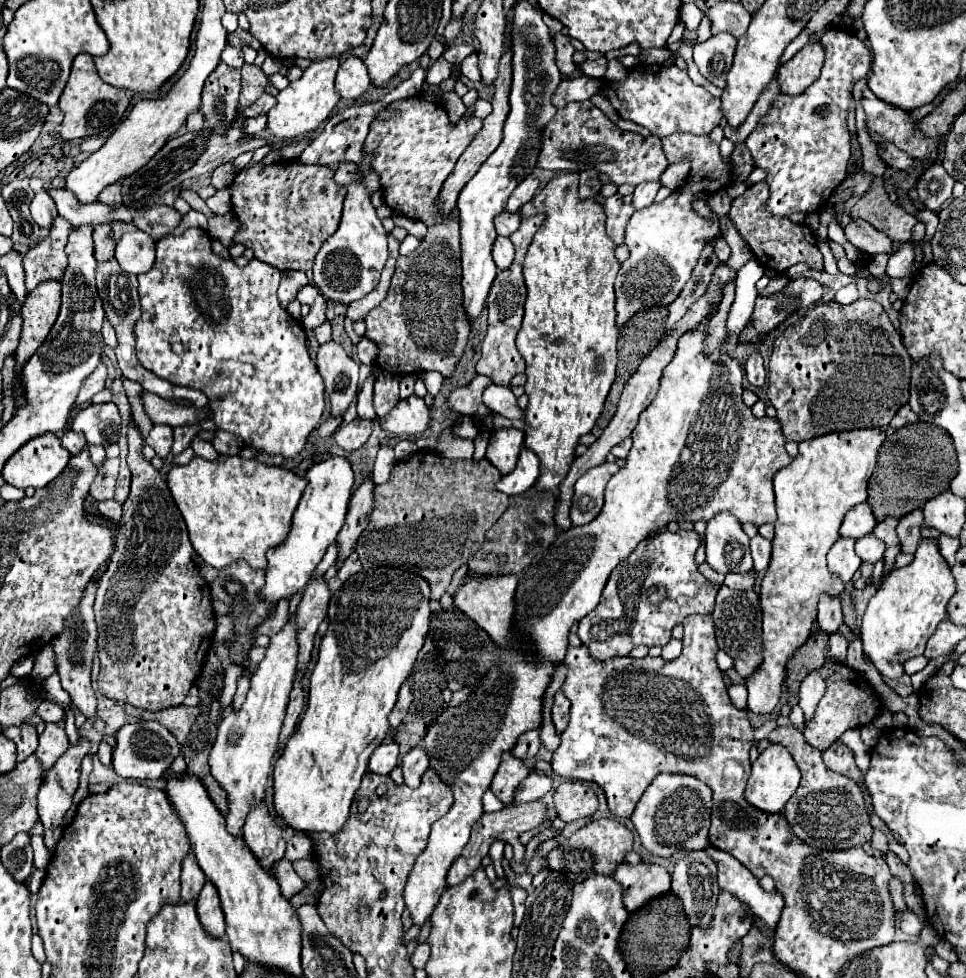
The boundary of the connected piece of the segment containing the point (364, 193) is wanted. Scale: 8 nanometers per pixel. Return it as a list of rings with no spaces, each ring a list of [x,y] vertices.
[[[364,152],[362,162],[356,168],[356,182],[352,182],[352,186],[348,186],[346,190],[346,198],[344,198],[344,212],[342,212],[342,222],[338,226],[338,230],[322,244],[320,252],[314,258],[314,286],[324,294],[326,300],[332,302],[354,302],[364,298],[368,292],[372,292],[378,282],[380,282],[380,272],[386,264],[388,258],[388,232],[384,230],[380,218],[376,216],[376,208],[372,206],[368,188],[366,188],[366,174],[372,170],[372,152]]]

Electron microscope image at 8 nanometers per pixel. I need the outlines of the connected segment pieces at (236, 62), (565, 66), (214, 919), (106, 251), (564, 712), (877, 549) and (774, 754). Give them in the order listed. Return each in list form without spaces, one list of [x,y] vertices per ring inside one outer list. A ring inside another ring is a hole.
[[[226,46],[226,48],[224,48],[222,60],[224,60],[228,66],[234,66],[234,68],[240,68],[240,66],[244,64],[242,50],[240,50],[240,48],[234,48],[234,46]]]
[[[558,32],[556,34],[556,62],[558,62],[560,70],[562,70],[562,74],[566,74],[566,76],[572,76],[576,72],[574,62],[572,62],[572,54],[574,54],[572,38]]]
[[[212,882],[204,884],[204,888],[196,900],[196,910],[198,910],[198,918],[200,918],[200,924],[204,926],[204,930],[216,938],[222,938],[224,930],[226,930],[226,922],[224,922],[220,898],[216,894],[216,886]]]
[[[110,224],[96,226],[94,228],[94,256],[96,256],[98,264],[104,264],[104,262],[112,260],[114,250],[116,250],[116,240],[114,240]]]
[[[556,692],[554,704],[552,704],[552,722],[556,726],[556,732],[562,734],[568,726],[568,714],[570,714],[570,702],[562,692]]]
[[[868,534],[856,542],[856,554],[862,562],[876,564],[884,558],[884,542],[880,542],[874,534]]]
[[[770,744],[764,752],[760,752],[760,756],[752,762],[752,774],[748,778],[748,786],[744,792],[744,798],[748,802],[752,802],[752,806],[756,806],[758,810],[764,812],[780,812],[786,802],[790,800],[790,796],[796,792],[798,782],[800,782],[800,770],[792,758],[792,754],[780,746],[780,744]]]

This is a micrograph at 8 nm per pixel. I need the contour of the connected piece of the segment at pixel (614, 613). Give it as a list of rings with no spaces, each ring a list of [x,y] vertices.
[[[660,530],[636,546],[636,550],[610,574],[600,604],[578,622],[578,636],[582,644],[590,650],[592,658],[602,662],[614,656],[628,656],[630,650],[640,644],[646,644],[648,648],[664,646],[672,638],[672,628],[680,624],[686,616],[712,614],[718,588],[710,586],[708,580],[698,572],[698,566],[694,562],[694,552],[698,546],[700,536],[694,530],[680,530],[676,534]]]

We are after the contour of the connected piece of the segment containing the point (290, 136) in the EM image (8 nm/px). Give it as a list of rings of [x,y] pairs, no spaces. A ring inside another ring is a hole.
[[[326,58],[320,62],[312,62],[300,80],[290,82],[284,90],[280,90],[278,104],[268,112],[268,130],[274,138],[282,140],[282,142],[292,142],[298,138],[308,136],[310,132],[314,132],[334,110],[334,106],[340,100],[340,94],[336,94],[334,90],[334,78],[338,72],[338,58]]]

